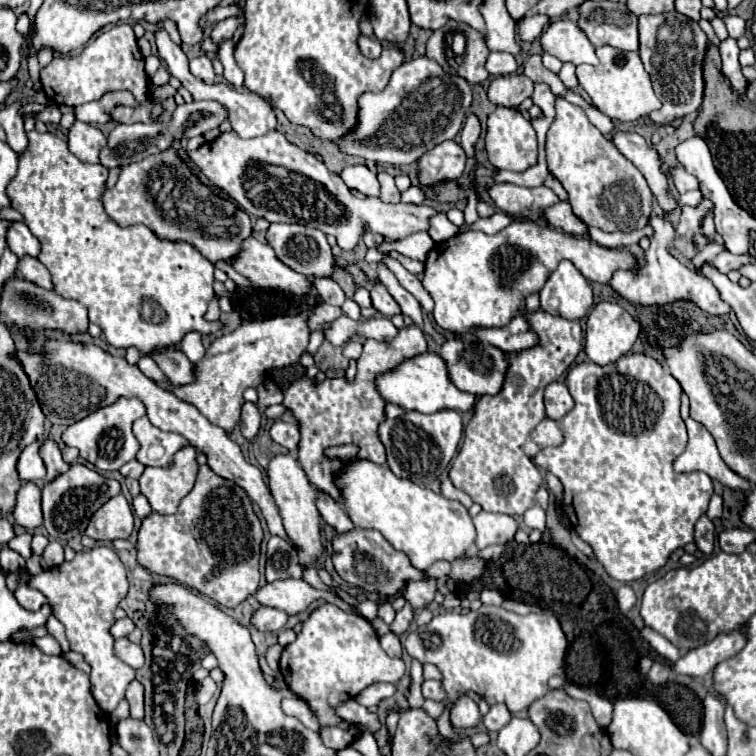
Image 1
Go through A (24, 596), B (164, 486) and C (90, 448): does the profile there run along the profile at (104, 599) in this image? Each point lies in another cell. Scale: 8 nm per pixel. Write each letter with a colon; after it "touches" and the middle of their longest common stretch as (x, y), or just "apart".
A: touches (36, 589)
B: apart
C: apart

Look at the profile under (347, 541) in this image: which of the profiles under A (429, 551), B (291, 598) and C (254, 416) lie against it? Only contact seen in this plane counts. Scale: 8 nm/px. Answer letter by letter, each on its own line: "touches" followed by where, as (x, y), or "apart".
A: touches (400, 550)
B: apart
C: apart

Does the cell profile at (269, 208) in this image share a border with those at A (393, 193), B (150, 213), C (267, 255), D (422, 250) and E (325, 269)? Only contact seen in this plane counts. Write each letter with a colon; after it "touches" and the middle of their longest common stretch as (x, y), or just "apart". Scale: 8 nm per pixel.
A: touches (388, 203)
B: touches (217, 190)
C: apart
D: touches (410, 234)
E: touches (301, 224)

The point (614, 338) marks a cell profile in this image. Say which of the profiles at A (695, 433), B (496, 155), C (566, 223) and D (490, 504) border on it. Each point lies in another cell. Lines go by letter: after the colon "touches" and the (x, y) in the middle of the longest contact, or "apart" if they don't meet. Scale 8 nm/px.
A: apart
B: apart
C: apart
D: touches (583, 341)

